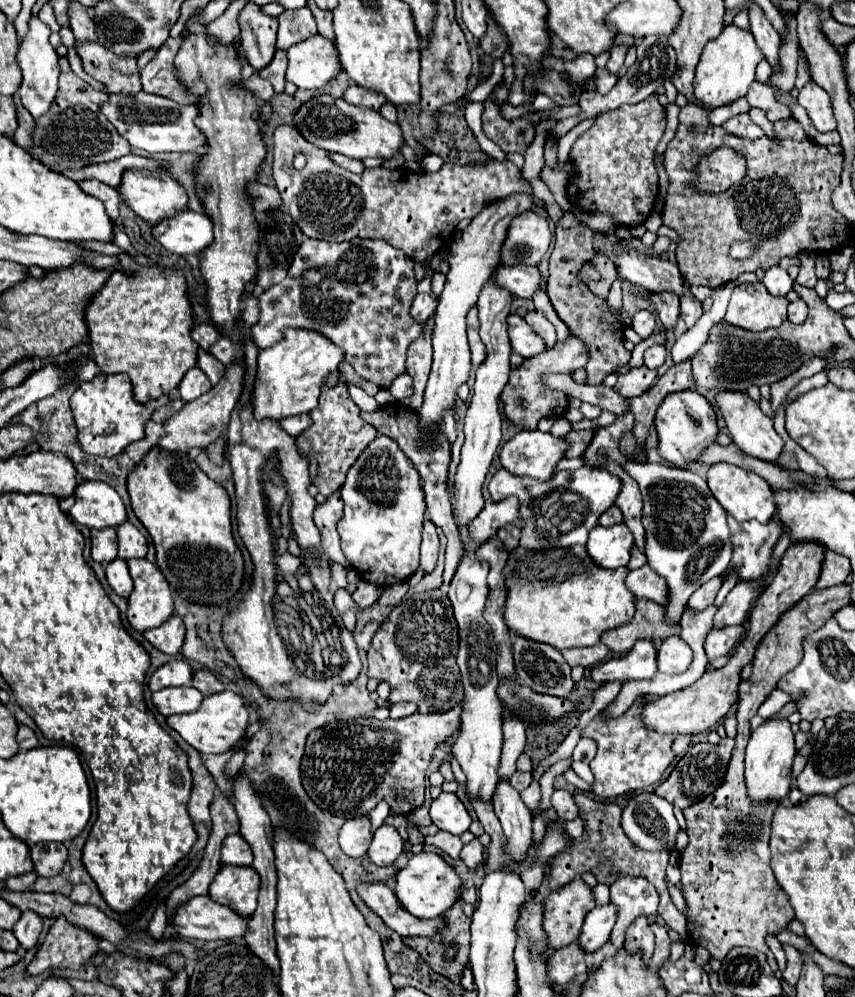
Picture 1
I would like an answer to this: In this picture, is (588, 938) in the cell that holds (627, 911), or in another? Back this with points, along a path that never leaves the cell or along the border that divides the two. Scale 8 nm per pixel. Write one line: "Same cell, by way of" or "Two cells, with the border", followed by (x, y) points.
Two cells, with the border (590, 954), (596, 953), (609, 940), (612, 930), (616, 925), (616, 920), (618, 919), (618, 907), (611, 901)

